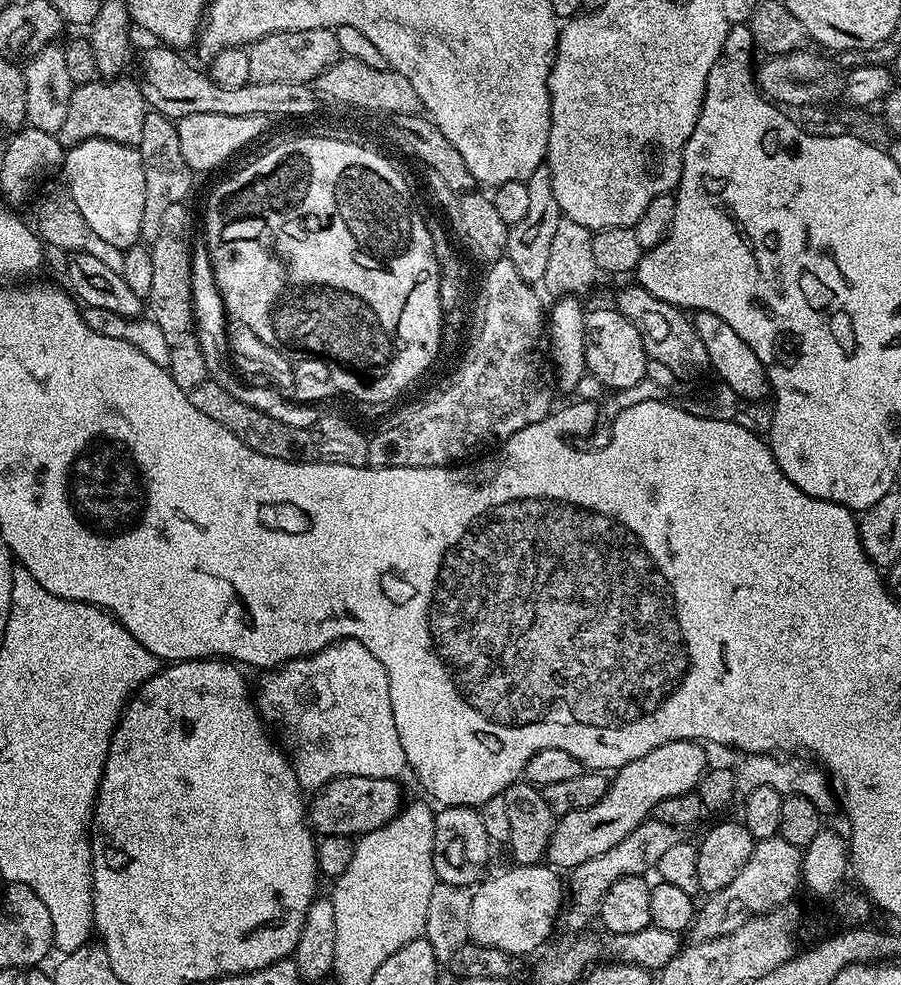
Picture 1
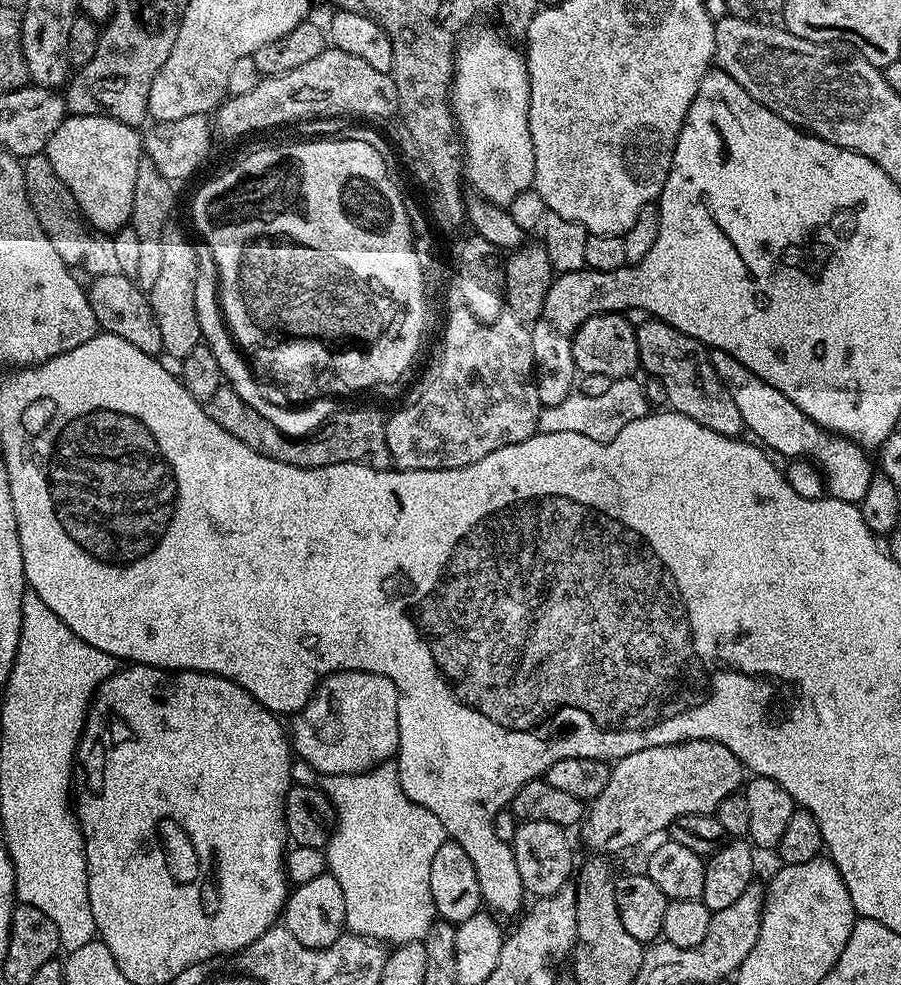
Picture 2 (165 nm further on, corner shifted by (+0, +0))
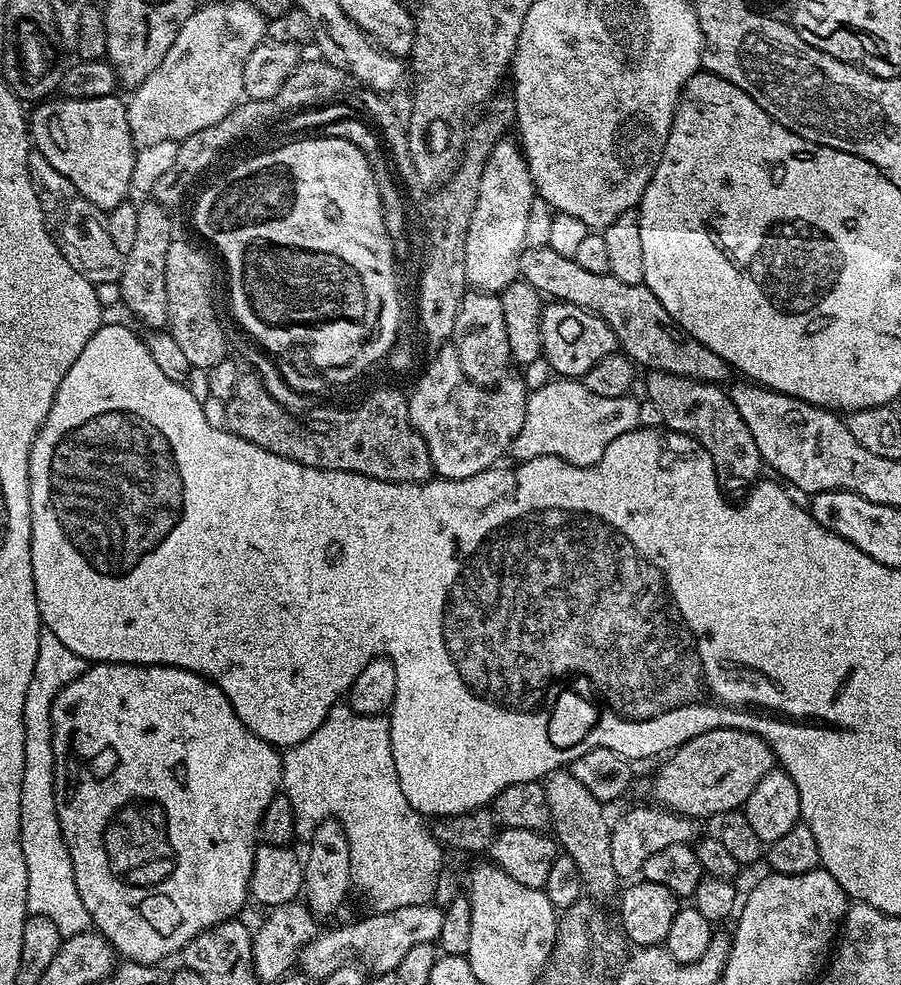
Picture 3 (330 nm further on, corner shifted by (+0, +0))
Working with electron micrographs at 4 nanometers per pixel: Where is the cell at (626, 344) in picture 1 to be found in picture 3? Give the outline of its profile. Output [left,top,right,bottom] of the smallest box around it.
[540,302,618,378]

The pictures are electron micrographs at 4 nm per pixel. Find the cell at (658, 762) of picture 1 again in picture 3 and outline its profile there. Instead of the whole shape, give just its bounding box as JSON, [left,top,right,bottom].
[652,728,774,818]

